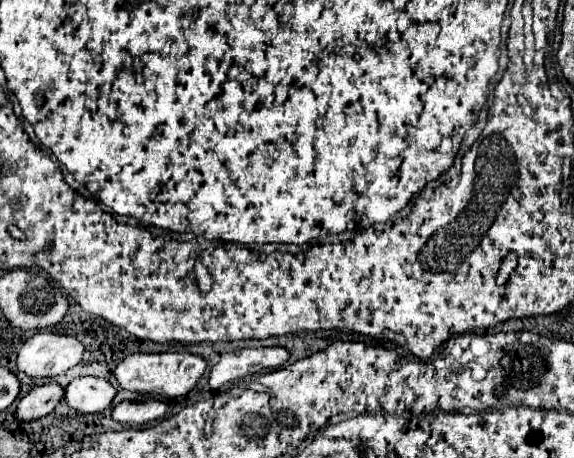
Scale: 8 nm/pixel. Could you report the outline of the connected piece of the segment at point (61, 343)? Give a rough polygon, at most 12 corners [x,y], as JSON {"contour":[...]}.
{"contour":[[36,332],[16,366],[54,378],[82,360],[78,338]]}

